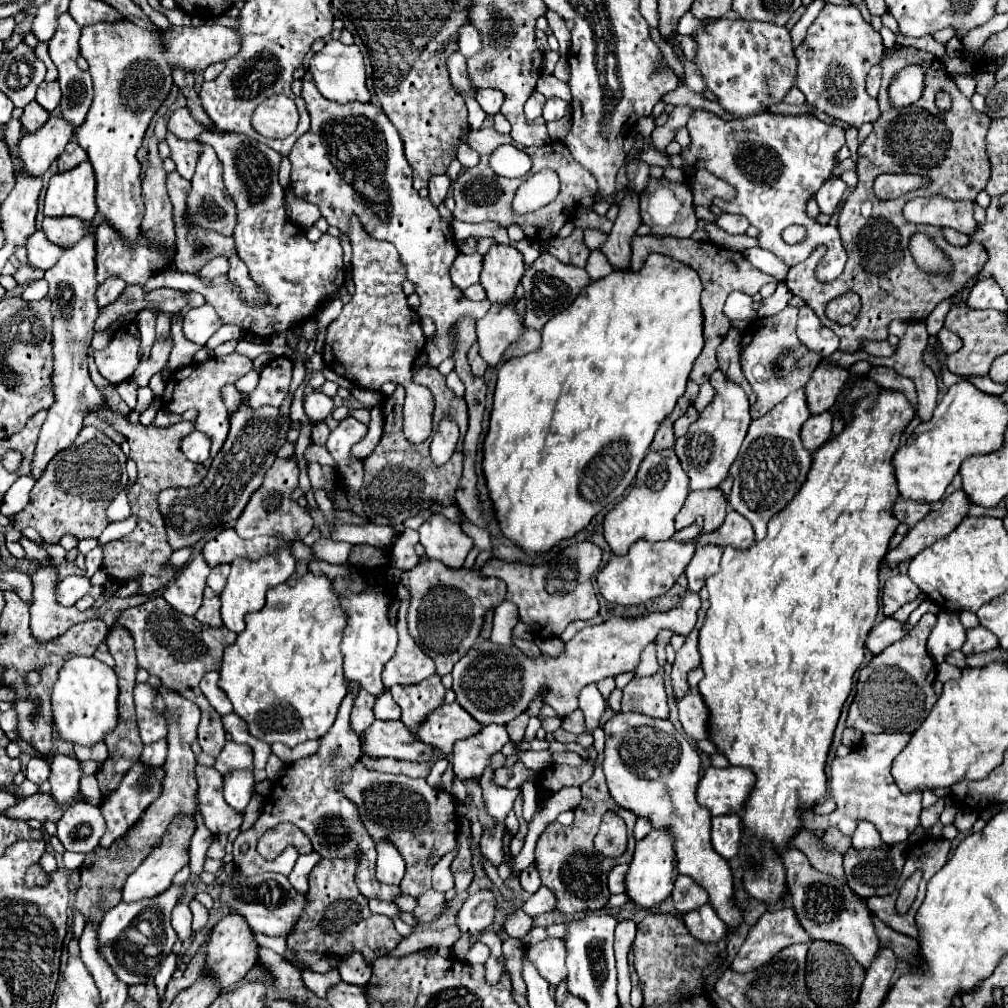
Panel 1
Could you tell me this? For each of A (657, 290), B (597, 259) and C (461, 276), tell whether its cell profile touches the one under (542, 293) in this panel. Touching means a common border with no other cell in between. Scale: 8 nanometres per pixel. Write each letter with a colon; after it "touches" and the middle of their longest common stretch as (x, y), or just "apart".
A: touches (566, 308)
B: touches (587, 274)
C: apart

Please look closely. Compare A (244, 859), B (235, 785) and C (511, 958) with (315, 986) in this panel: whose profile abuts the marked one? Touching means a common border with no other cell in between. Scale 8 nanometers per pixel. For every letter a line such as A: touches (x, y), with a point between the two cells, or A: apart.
A: apart
B: apart
C: apart

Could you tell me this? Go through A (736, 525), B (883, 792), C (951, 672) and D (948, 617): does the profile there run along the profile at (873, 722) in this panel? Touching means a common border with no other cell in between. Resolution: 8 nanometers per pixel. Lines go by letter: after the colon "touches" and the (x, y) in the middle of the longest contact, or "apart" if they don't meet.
A: apart
B: touches (887, 732)
C: touches (936, 672)
D: touches (926, 640)

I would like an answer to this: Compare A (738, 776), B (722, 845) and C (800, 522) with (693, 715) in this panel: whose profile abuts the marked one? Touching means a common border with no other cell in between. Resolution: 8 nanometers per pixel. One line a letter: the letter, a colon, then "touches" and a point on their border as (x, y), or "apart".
A: apart
B: apart
C: touches (707, 710)

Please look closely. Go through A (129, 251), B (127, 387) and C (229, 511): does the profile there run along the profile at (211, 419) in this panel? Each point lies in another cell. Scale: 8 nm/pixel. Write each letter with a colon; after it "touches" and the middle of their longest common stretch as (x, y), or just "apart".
A: apart
B: apart
C: touches (224, 440)

